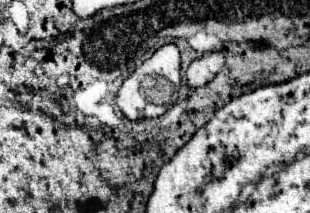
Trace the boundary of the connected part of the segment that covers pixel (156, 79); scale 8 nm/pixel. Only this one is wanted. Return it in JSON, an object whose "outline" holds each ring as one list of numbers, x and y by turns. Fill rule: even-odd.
{"outline":[[163,45,149,57,141,67,137,67,121,85,117,93,117,107,121,113,135,121,145,117,159,117,163,115,171,105,175,105,179,97,179,85,181,85,181,69,179,69,179,49,175,45]]}

